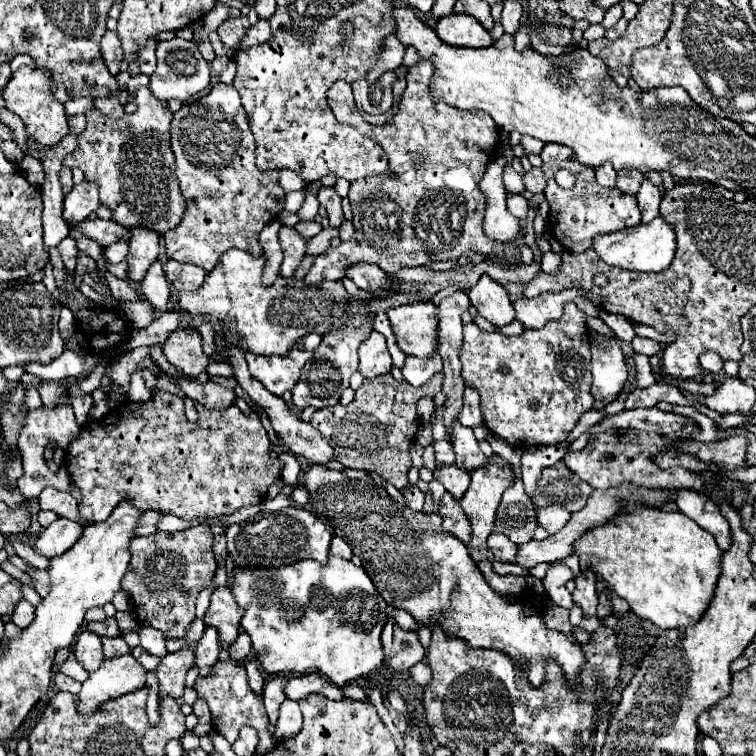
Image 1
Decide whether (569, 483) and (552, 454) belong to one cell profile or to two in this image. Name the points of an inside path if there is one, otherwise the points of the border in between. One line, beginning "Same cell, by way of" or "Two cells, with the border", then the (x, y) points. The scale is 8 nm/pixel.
Two cells, with the border (533, 499), (535, 483), (539, 481), (542, 470), (554, 465), (558, 460), (564, 459)

